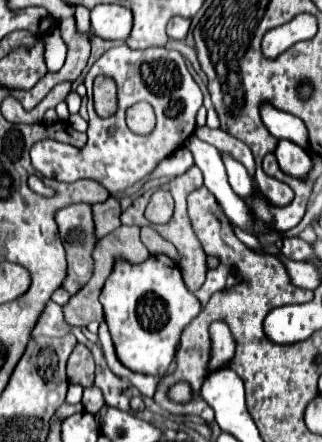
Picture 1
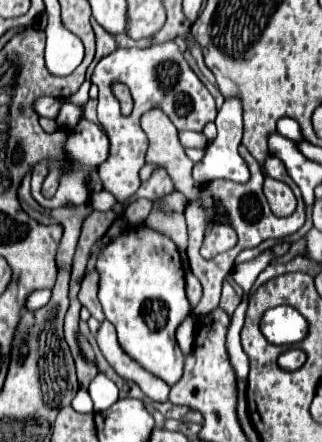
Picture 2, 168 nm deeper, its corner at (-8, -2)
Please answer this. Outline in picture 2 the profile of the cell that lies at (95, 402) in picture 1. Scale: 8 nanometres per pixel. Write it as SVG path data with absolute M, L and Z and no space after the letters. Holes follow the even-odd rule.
M100 372L90 384L90 396L92 396L92 402L94 402L94 412L102 412L118 400L118 388L112 380L108 380Z

